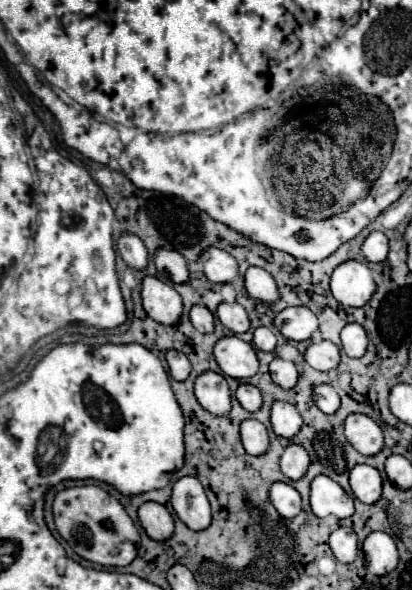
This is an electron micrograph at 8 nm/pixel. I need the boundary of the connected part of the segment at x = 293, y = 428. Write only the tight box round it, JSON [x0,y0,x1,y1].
[270,400,302,438]

